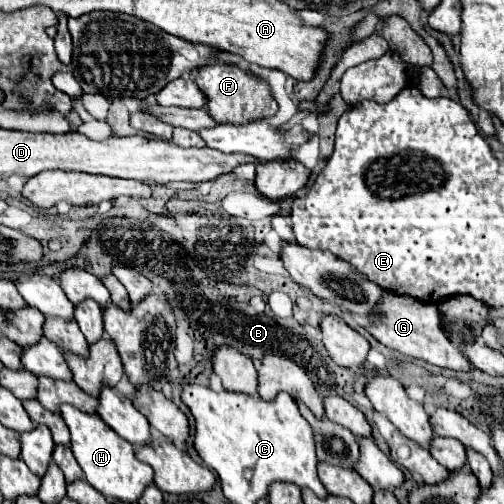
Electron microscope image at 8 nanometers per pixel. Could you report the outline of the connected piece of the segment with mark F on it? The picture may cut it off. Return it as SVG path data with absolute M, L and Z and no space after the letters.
M214 62L208 66L202 66L196 78L198 88L210 98L208 110L214 120L220 124L246 124L250 120L260 120L276 114L278 104L272 96L272 88L268 80L256 76L250 70L242 70L236 64L224 64L224 62Z

